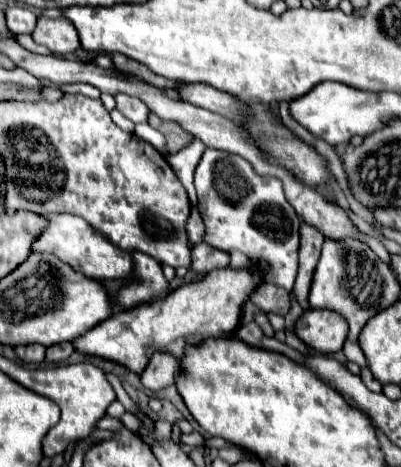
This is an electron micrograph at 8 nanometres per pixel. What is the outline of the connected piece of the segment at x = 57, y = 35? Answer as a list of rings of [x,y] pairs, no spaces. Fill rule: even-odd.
[[[38,17],[38,25],[32,33],[32,39],[38,45],[44,45],[50,49],[50,53],[54,55],[72,55],[78,47],[78,33],[74,29],[74,25],[60,17],[60,19],[46,19],[46,17]]]

